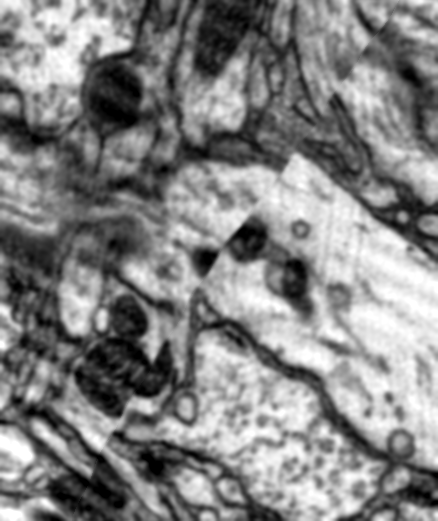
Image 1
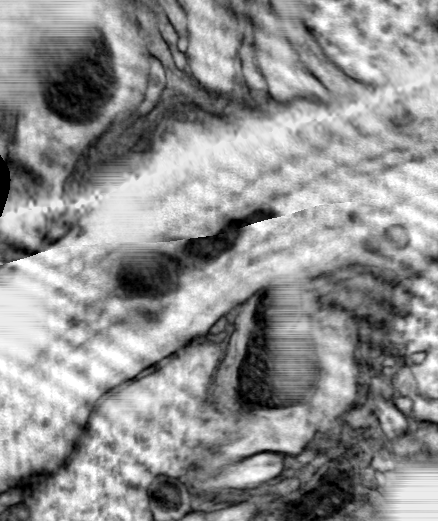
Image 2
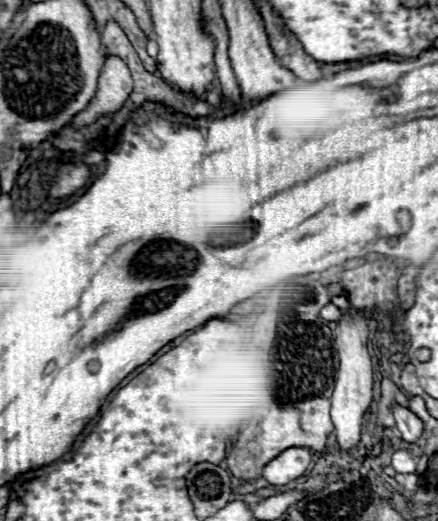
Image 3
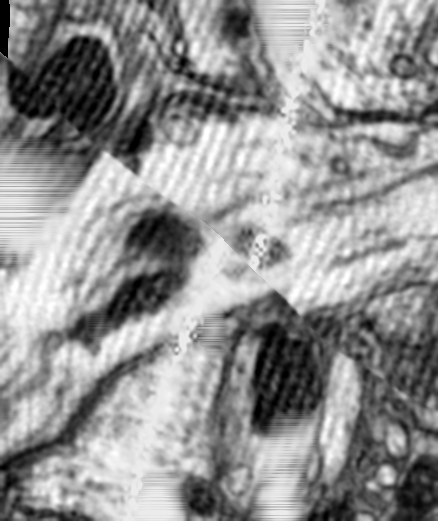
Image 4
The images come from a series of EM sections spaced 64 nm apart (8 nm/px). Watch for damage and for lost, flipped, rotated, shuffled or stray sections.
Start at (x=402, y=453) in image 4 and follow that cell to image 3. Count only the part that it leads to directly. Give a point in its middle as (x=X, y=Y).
(x=406, y=422)

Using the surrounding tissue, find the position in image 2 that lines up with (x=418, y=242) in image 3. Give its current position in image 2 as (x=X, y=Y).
(x=414, y=257)

